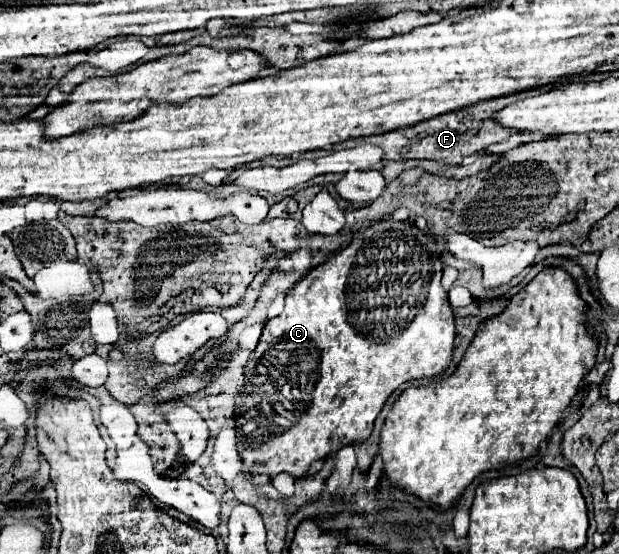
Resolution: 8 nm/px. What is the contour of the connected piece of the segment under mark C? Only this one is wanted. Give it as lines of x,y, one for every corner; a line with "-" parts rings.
386,218
386,220
378,220
372,226
366,228
366,232
362,236
354,236
352,242
334,252
324,264
312,268
308,272
306,278
302,278
300,282
294,284
294,288
290,288
290,292
286,294
286,304
280,316
270,318
264,326
264,332
260,336
260,342
254,350
254,358
250,362
250,366
254,366
248,374
248,380
296,380
296,386
300,388
302,396
298,402
290,402
290,410
284,408
282,402
278,402
272,396
252,396
252,402
236,402
236,428
238,428
238,450
240,456
244,460
244,470
252,476
256,474
264,474
268,478
280,474
280,472
288,472
294,478
302,478
308,474
308,468
314,460
318,458
326,458
332,452
338,452
342,446
354,444
354,442
362,442
372,434
372,426
376,416
380,414
384,402
388,400
388,396
402,384
414,378
424,378
424,376
436,376
442,374
450,360
452,360
452,348
454,348
454,336
456,336
456,324
454,324
454,310
448,302
448,294
444,290
444,286
440,284
442,278
442,256
434,256
426,250
426,246
432,242
432,238
428,236
428,230
416,228
412,226
408,220
394,220
394,218

